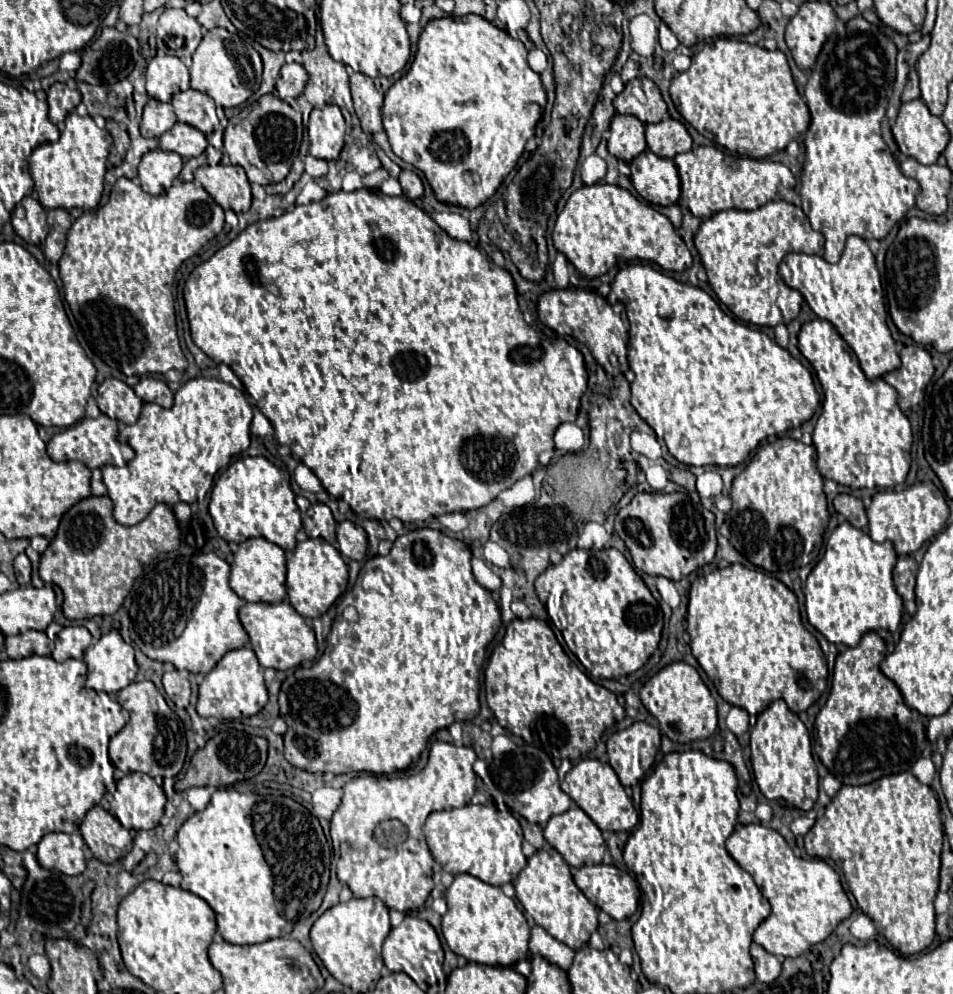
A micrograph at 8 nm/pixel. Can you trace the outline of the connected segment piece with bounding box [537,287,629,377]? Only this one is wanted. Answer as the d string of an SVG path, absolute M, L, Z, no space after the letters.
M573 287L571 289L553 289L553 291L547 291L539 299L537 313L539 313L541 323L547 325L549 329L553 329L557 335L561 335L561 329L563 329L565 335L583 343L609 375L615 377L619 371L625 373L629 369L629 361L627 361L629 321L627 321L627 315L625 315L625 309L621 303L609 305L595 291L573 289Z

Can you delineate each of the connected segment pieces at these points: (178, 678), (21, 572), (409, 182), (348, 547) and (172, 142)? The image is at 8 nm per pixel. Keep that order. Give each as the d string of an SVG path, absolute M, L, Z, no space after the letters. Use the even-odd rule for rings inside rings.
M167 669L163 675L163 687L167 697L177 705L177 707L187 707L189 697L191 697L191 687L189 681L177 671L177 669Z
M25 553L15 557L15 577L19 585L29 585L31 583L31 563Z
M401 171L399 183L401 183L403 195L407 199L419 199L419 197L423 197L423 183L421 183L421 179L419 179L417 173L413 173L413 171Z
M343 521L337 525L337 545L343 557L363 561L367 553L367 533L357 523Z
M175 123L173 129L165 131L159 137L159 147L163 151L173 151L173 153L179 153L181 157L189 159L189 157L199 157L205 151L207 139L195 127L191 127L187 123Z

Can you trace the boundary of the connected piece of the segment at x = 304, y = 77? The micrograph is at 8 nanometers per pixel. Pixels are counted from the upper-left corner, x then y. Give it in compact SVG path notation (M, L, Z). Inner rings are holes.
M287 63L281 67L281 77L277 79L277 93L283 101L297 99L303 93L307 81L309 81L309 75L303 69L303 65Z

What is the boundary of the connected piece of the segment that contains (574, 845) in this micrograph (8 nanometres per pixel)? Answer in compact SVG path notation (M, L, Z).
M571 807L561 815L553 815L543 835L571 867L595 865L603 859L605 841L601 831L579 807Z

